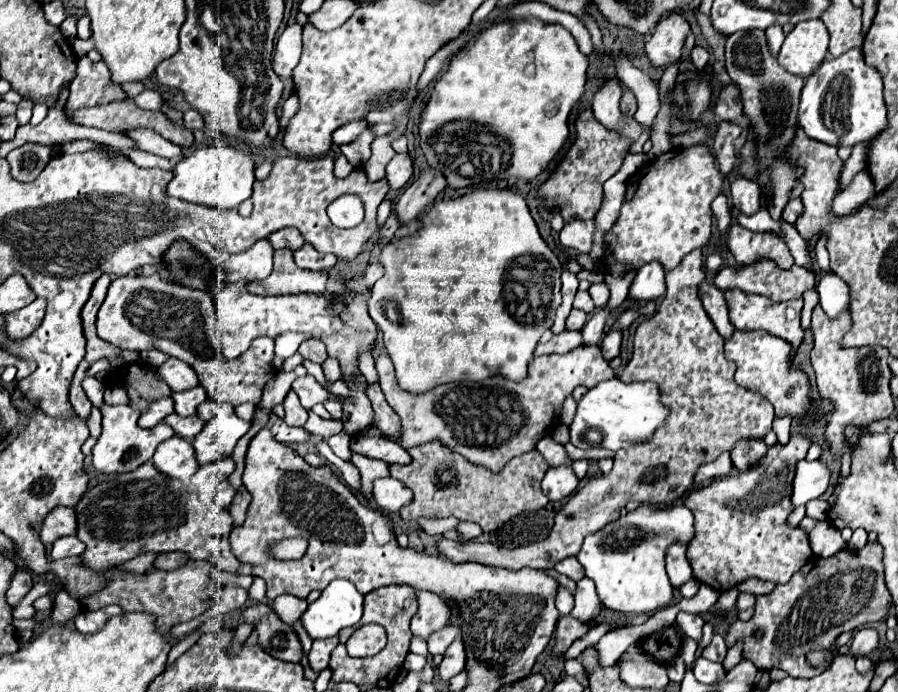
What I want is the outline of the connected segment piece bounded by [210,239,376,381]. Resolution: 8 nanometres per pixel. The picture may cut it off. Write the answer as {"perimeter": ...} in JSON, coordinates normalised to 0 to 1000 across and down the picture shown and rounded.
{"perimeter":[[[298,345],[283,351],[269,366],[246,366],[241,374],[238,403],[234,406],[241,432],[241,473],[247,487],[247,513],[252,519],[267,516],[278,496],[290,487],[310,487],[316,478],[332,478],[359,490],[365,504],[365,516],[376,519],[381,530],[381,548],[392,548],[399,536],[399,510],[414,507],[419,487],[419,467],[410,455],[412,421],[394,421],[390,412],[376,426],[370,447],[363,444],[365,426],[316,426],[316,429],[290,429],[276,423],[274,410],[281,405],[294,405],[304,390],[305,360]]]}

